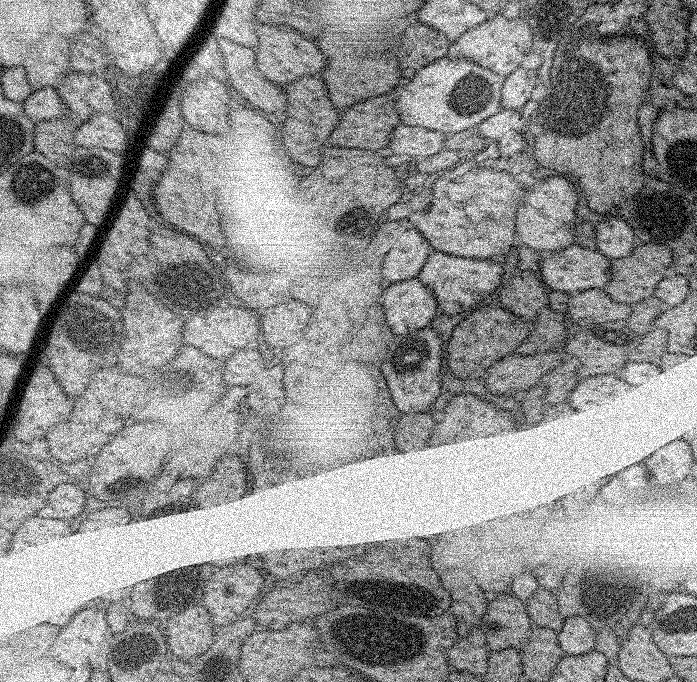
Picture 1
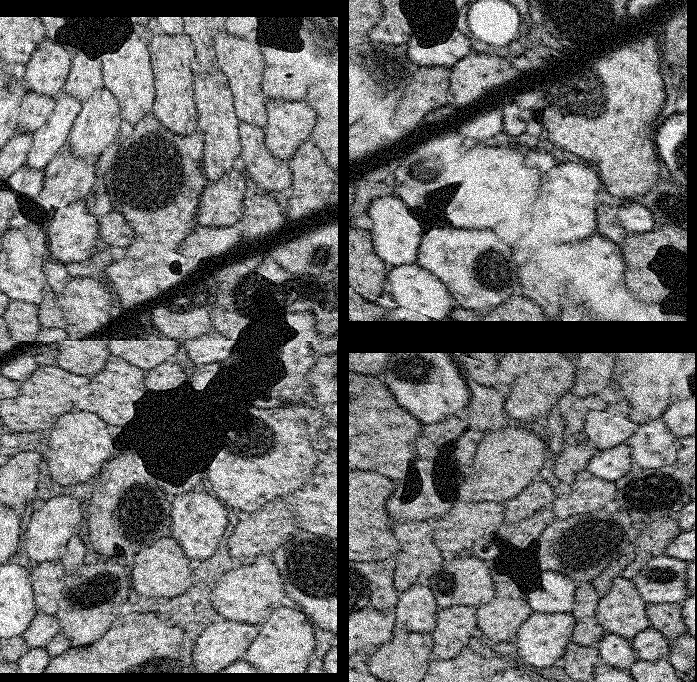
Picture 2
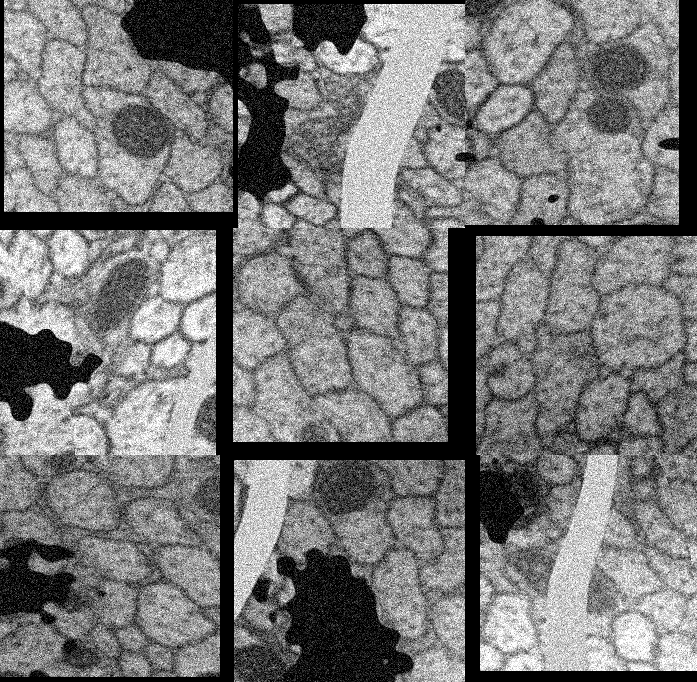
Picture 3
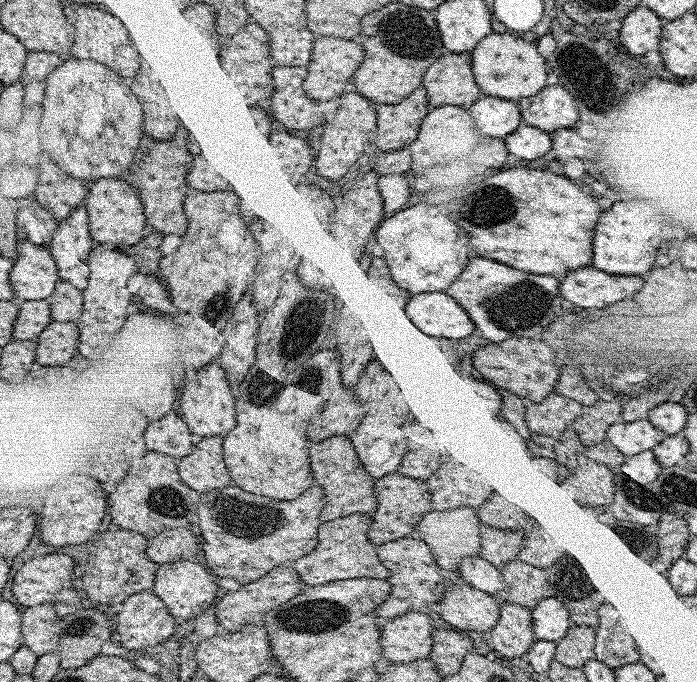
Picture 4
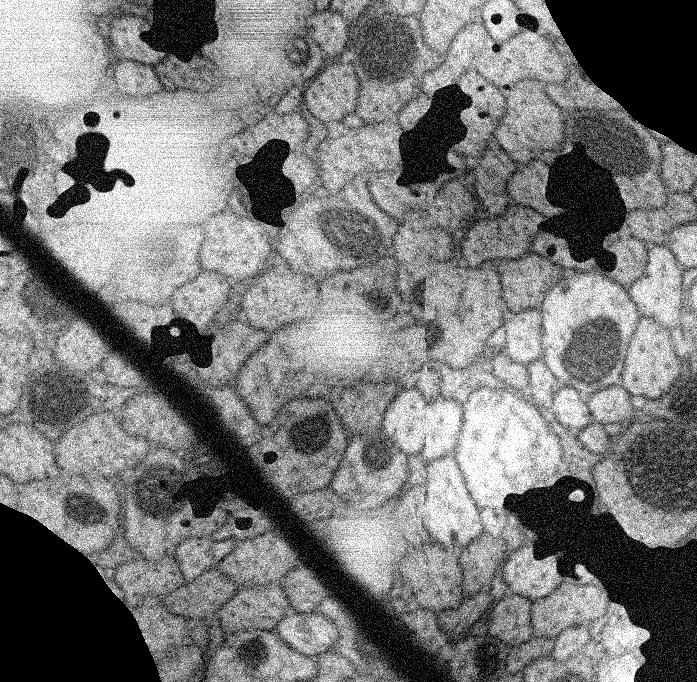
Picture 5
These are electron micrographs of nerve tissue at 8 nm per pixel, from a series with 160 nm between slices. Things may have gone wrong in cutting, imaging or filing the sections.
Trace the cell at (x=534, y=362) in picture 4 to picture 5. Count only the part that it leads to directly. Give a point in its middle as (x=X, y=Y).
(x=429, y=577)

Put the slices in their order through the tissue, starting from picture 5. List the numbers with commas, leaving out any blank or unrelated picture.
5, 1, 2, 3, 4

